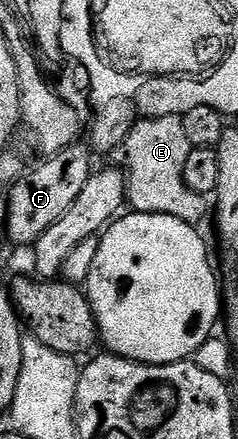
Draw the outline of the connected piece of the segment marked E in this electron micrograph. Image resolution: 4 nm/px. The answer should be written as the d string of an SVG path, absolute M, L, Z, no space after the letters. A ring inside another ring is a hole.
M147 117L138 120L131 135L127 135L123 146L125 153L125 199L128 208L134 213L154 213L155 215L171 215L175 219L183 219L183 223L197 227L205 216L210 216L211 205L204 196L191 187L183 179L183 167L187 164L187 155L194 149L181 117Z

